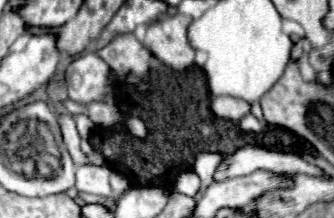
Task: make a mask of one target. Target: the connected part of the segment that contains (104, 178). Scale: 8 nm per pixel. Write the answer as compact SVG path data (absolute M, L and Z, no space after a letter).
M82 164L76 168L76 188L78 192L88 192L96 196L110 196L110 170L100 164Z

